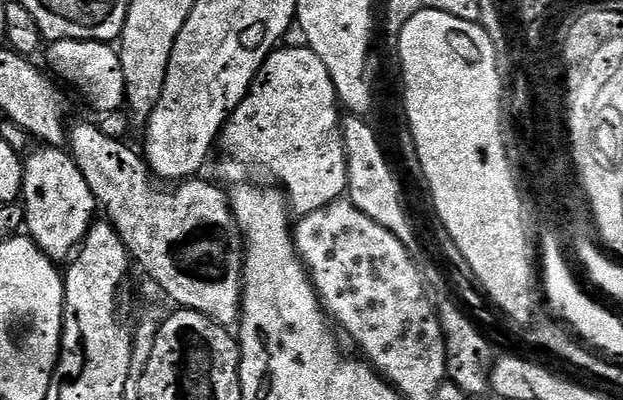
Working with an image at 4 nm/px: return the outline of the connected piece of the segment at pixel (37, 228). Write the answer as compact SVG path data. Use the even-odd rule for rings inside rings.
M39 149L26 155L23 164L21 205L25 219L25 230L29 237L38 244L40 252L46 254L52 262L59 264L62 263L62 258L68 257L67 259L70 259L82 246L87 233L90 232L96 221L97 203L93 192L89 192L89 184L85 184L85 176L81 176L81 168L77 168L77 164L66 149Z

